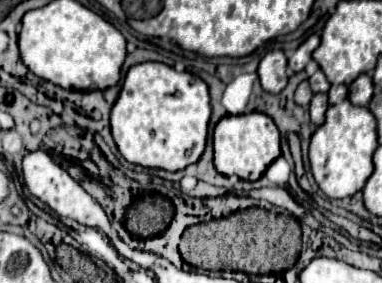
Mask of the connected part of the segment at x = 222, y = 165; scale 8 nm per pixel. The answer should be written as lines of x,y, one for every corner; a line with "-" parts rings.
243,113
223,117
213,133
215,167
223,175
237,175
245,181
257,181
267,167
281,155
279,131
265,113

